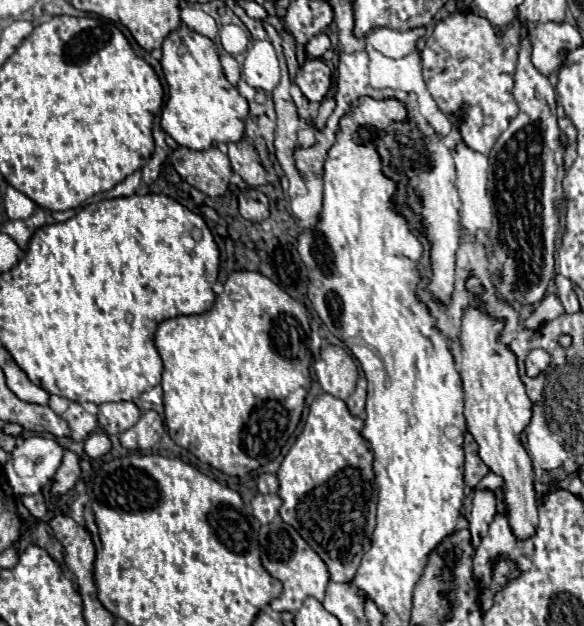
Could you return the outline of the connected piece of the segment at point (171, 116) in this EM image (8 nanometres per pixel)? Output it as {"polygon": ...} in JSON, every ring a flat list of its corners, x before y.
{"polygon":[[180,26,162,44,162,70,168,82,168,102,162,110,162,128,180,146,208,150,220,142,238,142,244,134,248,102,226,80,216,46,210,38]]}

